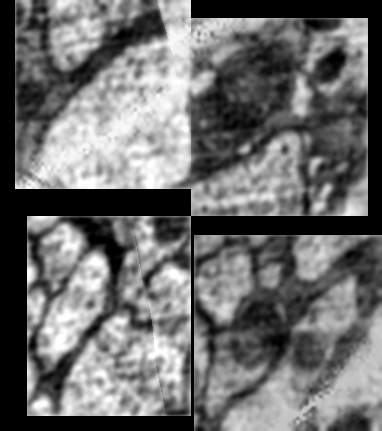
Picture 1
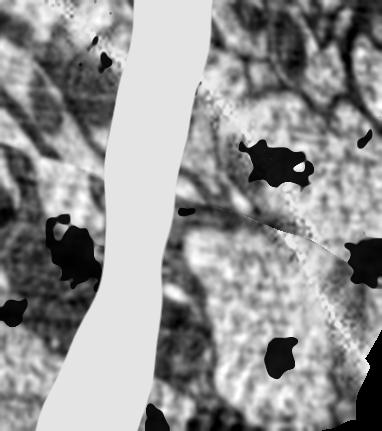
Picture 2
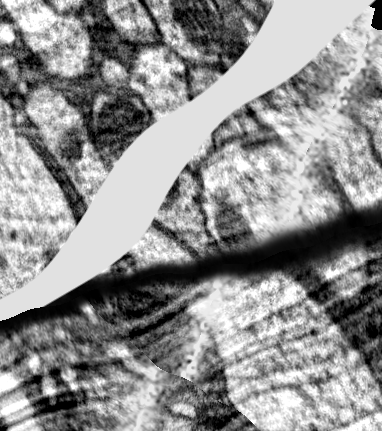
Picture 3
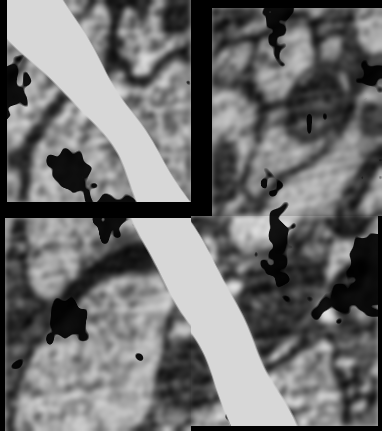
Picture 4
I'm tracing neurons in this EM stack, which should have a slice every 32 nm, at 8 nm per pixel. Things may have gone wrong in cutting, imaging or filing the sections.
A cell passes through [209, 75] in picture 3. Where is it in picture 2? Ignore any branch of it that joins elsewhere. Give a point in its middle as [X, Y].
[260, 72]

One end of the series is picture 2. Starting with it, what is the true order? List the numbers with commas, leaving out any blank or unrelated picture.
2, 1, 4, 3

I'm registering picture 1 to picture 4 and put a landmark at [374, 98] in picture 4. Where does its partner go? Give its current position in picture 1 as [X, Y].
[310, 331]

